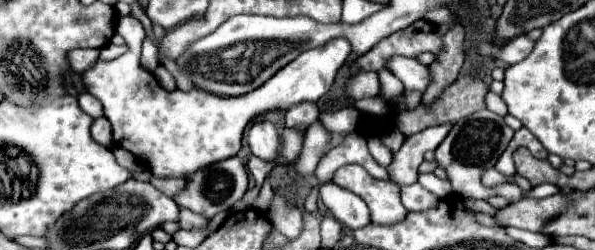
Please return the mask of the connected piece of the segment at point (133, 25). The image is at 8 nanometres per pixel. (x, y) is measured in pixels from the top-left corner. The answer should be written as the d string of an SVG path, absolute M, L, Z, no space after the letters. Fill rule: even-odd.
M120 16L116 30L124 36L128 50L110 62L96 60L96 64L84 72L84 84L88 92L102 102L104 118L112 124L114 142L144 162L154 176L162 178L186 178L200 168L236 156L244 128L256 116L272 110L290 110L302 102L318 102L326 96L336 72L350 56L350 44L336 38L322 48L302 52L268 82L242 96L218 96L200 88L168 92L140 66L140 46L146 36L142 24L134 16Z

